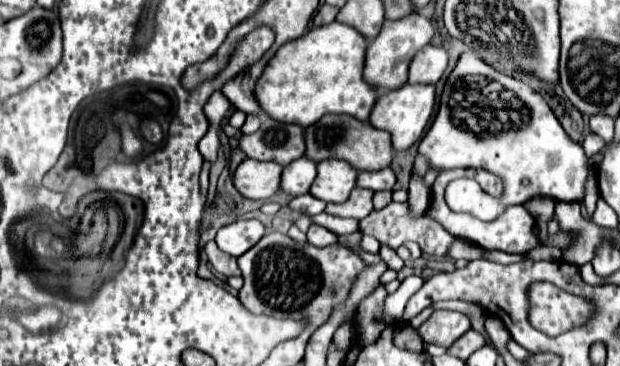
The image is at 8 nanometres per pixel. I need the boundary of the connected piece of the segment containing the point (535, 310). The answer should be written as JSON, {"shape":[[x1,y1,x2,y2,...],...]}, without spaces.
{"shape":[[550,283,530,285,528,301,530,323,552,337,584,324,595,311,590,299,566,293]]}

